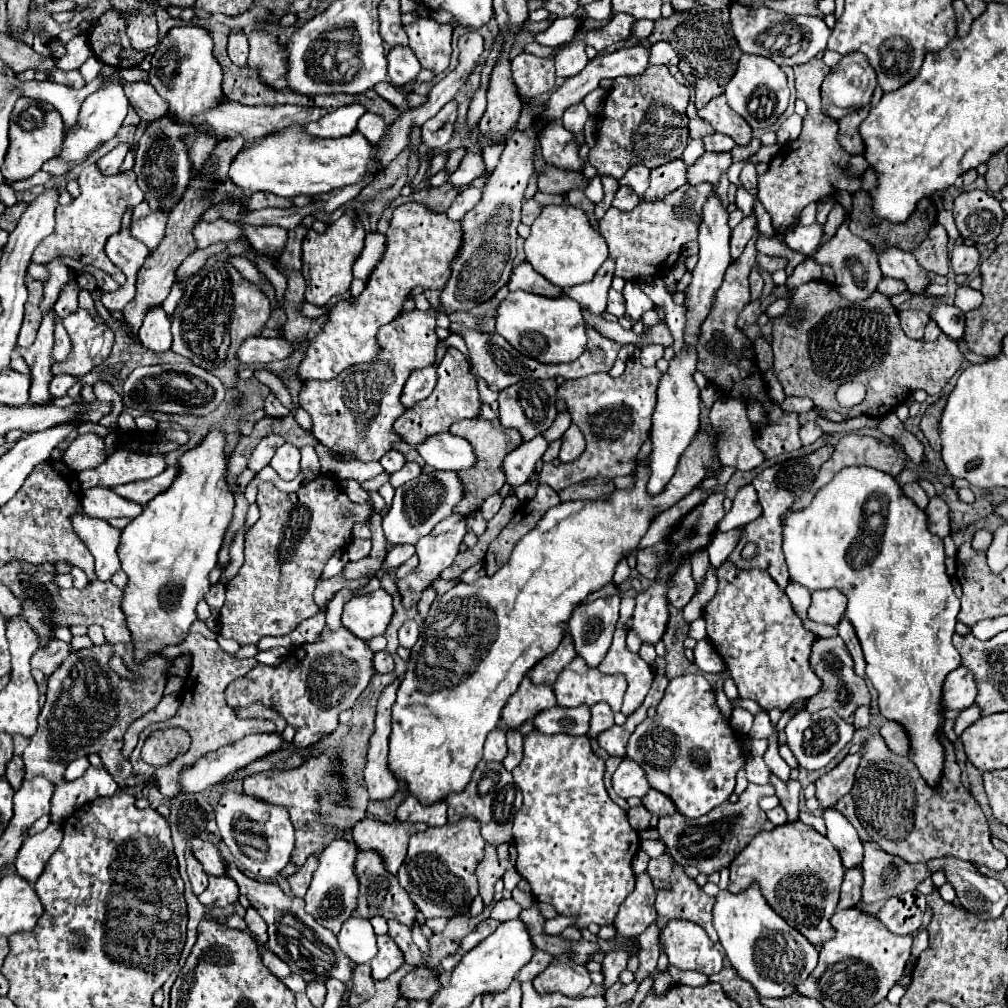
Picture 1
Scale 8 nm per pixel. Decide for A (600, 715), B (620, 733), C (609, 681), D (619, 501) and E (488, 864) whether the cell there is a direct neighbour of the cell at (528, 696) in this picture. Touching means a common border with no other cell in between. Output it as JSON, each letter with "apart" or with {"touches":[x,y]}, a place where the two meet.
{"A":"apart","B":"apart","C":{"touches":[554,694]},"D":{"touches":[508,700]},"E":"apart"}

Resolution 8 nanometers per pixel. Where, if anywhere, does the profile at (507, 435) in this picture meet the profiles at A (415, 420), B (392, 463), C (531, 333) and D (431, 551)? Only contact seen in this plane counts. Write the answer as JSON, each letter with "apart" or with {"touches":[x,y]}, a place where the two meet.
{"A":{"touches":[462,419]},"B":"apart","C":"apart","D":{"touches":[460,514]}}

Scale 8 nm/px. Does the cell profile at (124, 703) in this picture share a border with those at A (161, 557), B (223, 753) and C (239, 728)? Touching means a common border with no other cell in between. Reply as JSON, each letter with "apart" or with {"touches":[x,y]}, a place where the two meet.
{"A":{"touches":[147,658]},"B":"apart","C":{"touches":[136,774]}}

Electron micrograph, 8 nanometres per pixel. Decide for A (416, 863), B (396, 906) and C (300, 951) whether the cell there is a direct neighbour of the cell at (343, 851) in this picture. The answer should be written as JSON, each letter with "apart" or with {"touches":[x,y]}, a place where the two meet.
{"A":"apart","B":{"touches":[358,882]},"C":{"touches":[315,919]}}

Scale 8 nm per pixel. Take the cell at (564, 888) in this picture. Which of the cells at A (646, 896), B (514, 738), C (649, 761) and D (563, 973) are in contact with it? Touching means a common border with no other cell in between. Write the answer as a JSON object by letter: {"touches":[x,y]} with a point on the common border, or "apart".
{"A":{"touches":[623,900]},"B":{"touches":[522,755]},"C":"apart","D":"apart"}

